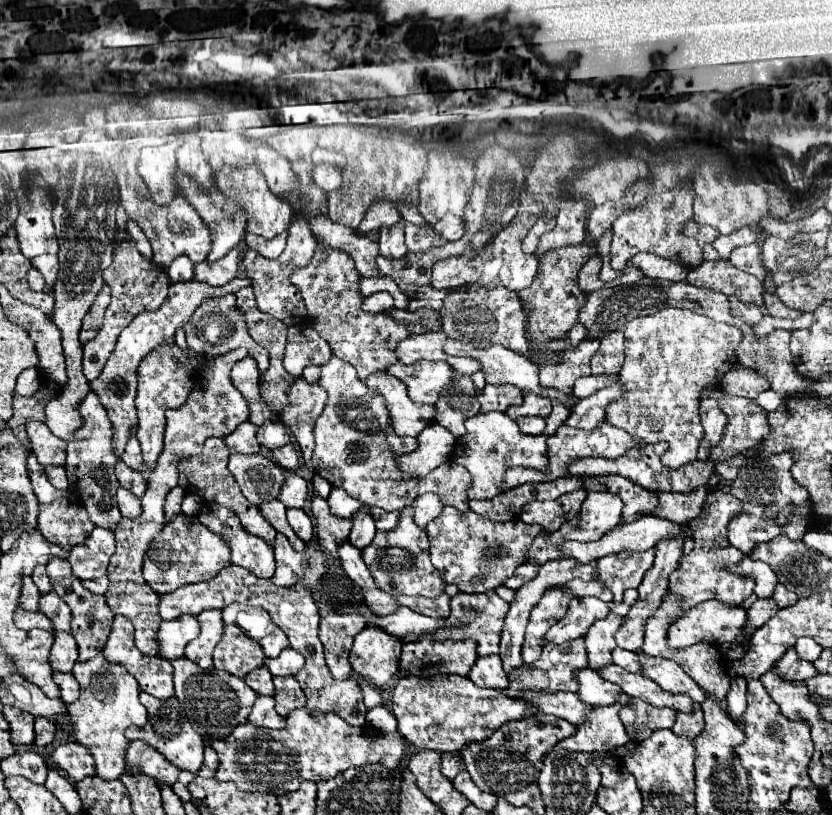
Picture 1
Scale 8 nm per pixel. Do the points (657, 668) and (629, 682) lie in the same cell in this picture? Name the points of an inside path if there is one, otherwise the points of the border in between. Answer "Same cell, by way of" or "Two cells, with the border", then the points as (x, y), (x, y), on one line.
Two cells, with the border (642, 674), (649, 679), (653, 679), (662, 690), (688, 695), (693, 701), (696, 701), (696, 704)

